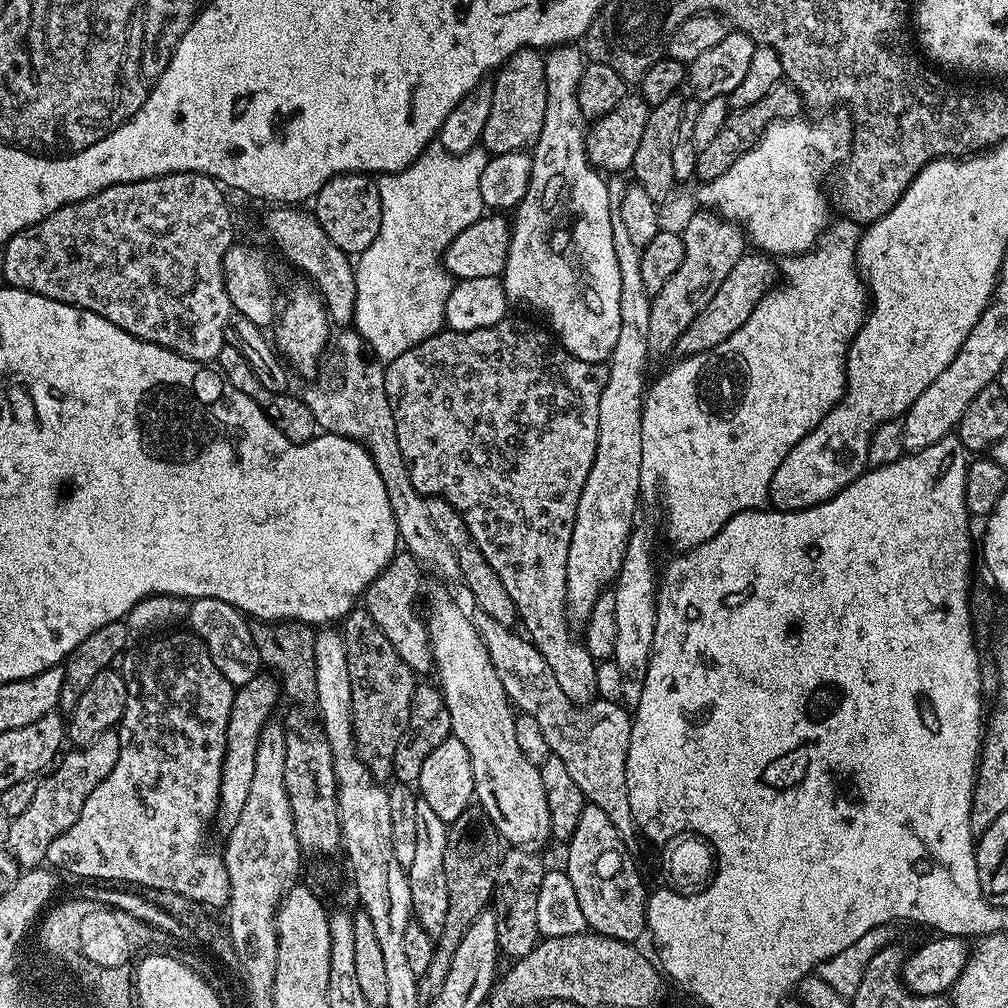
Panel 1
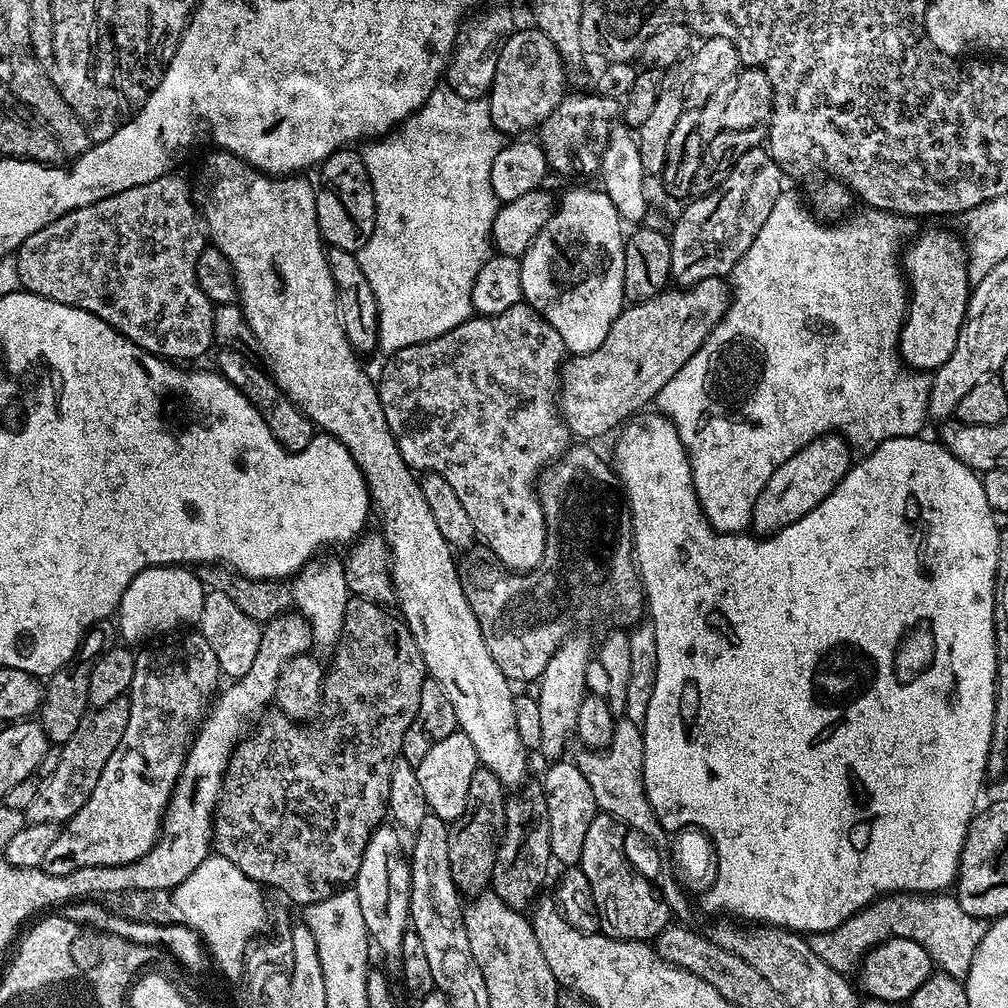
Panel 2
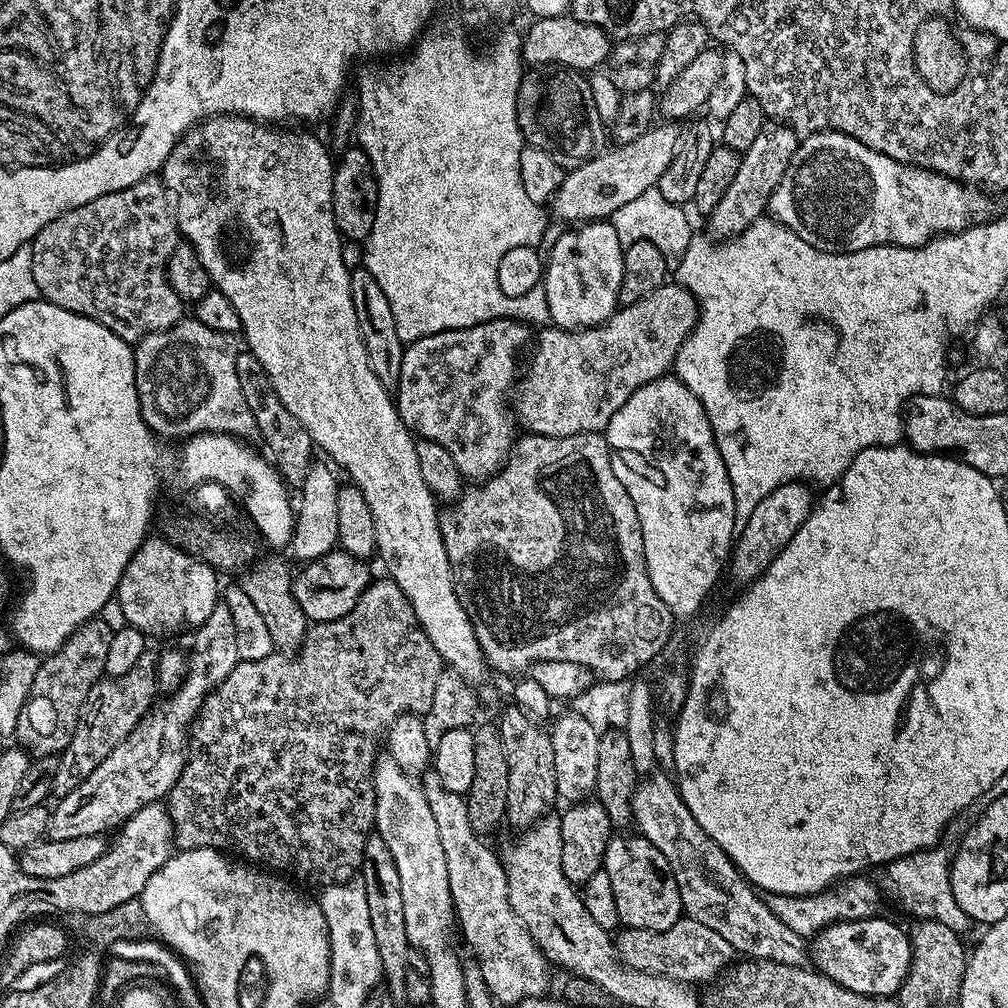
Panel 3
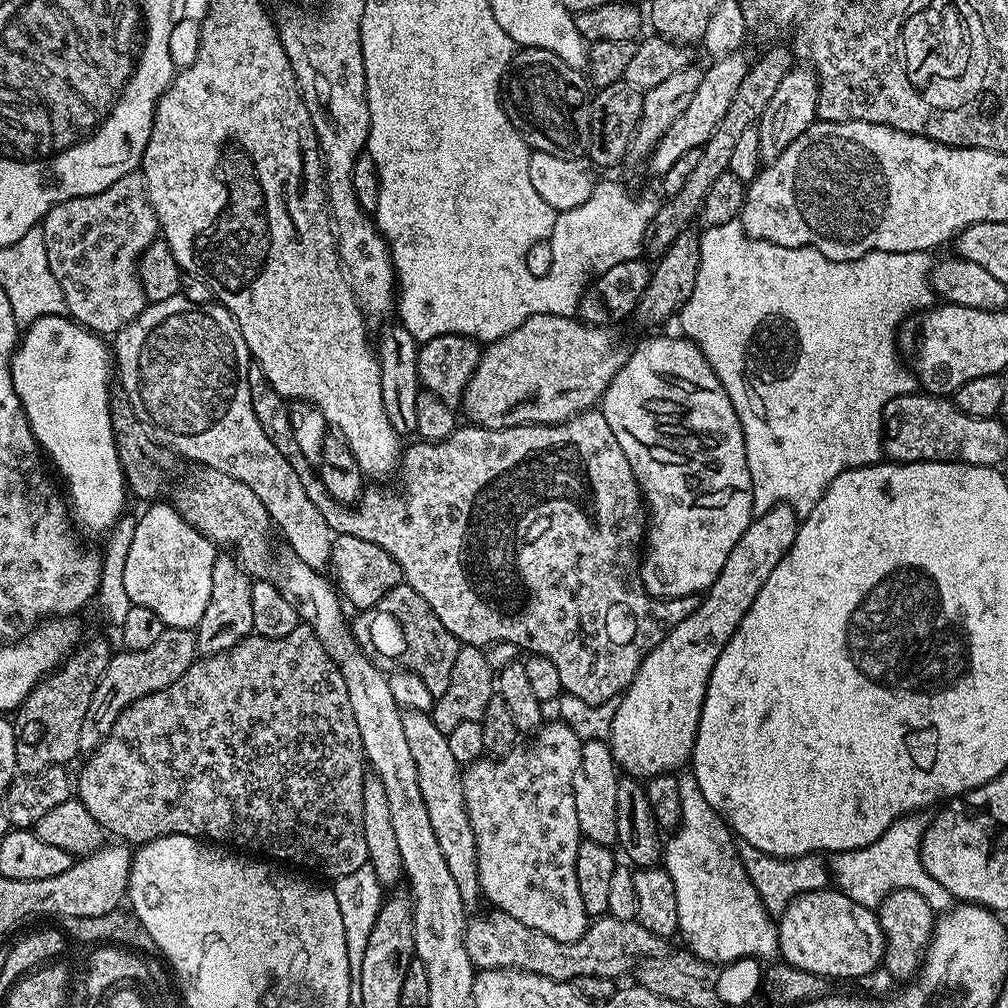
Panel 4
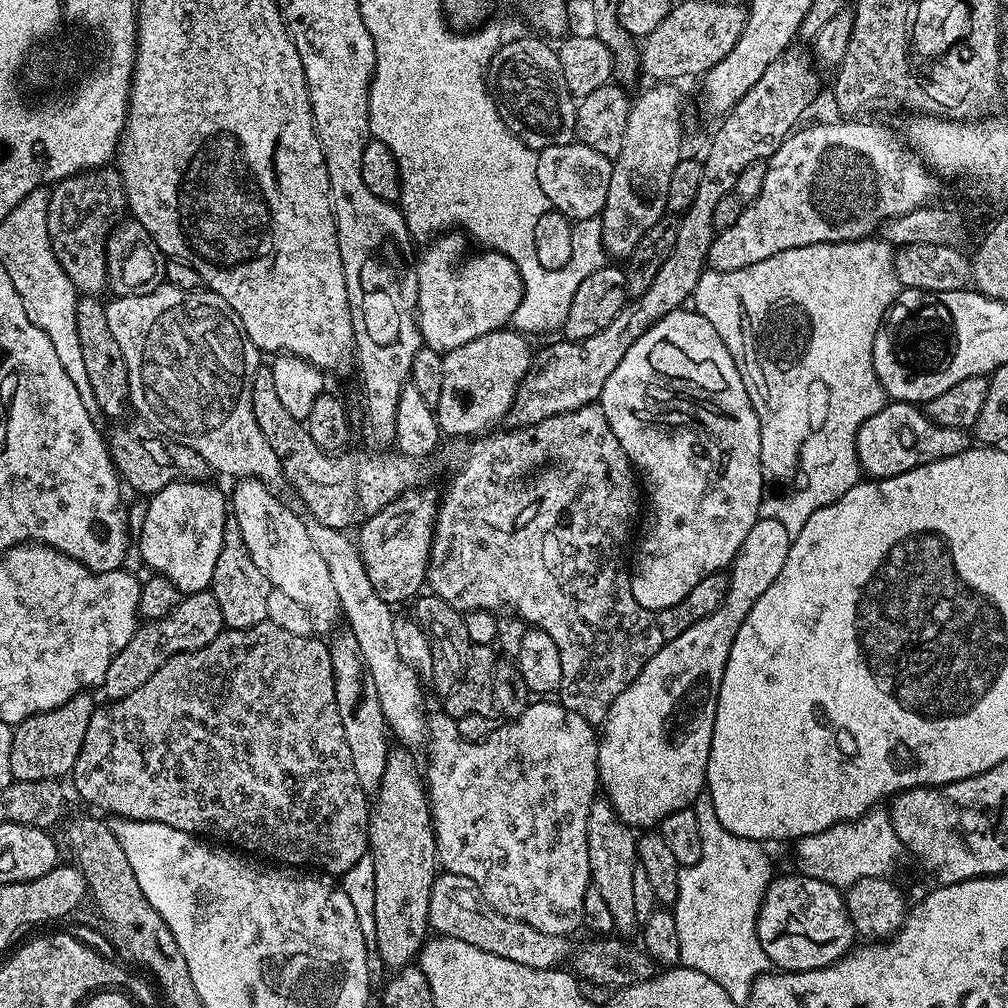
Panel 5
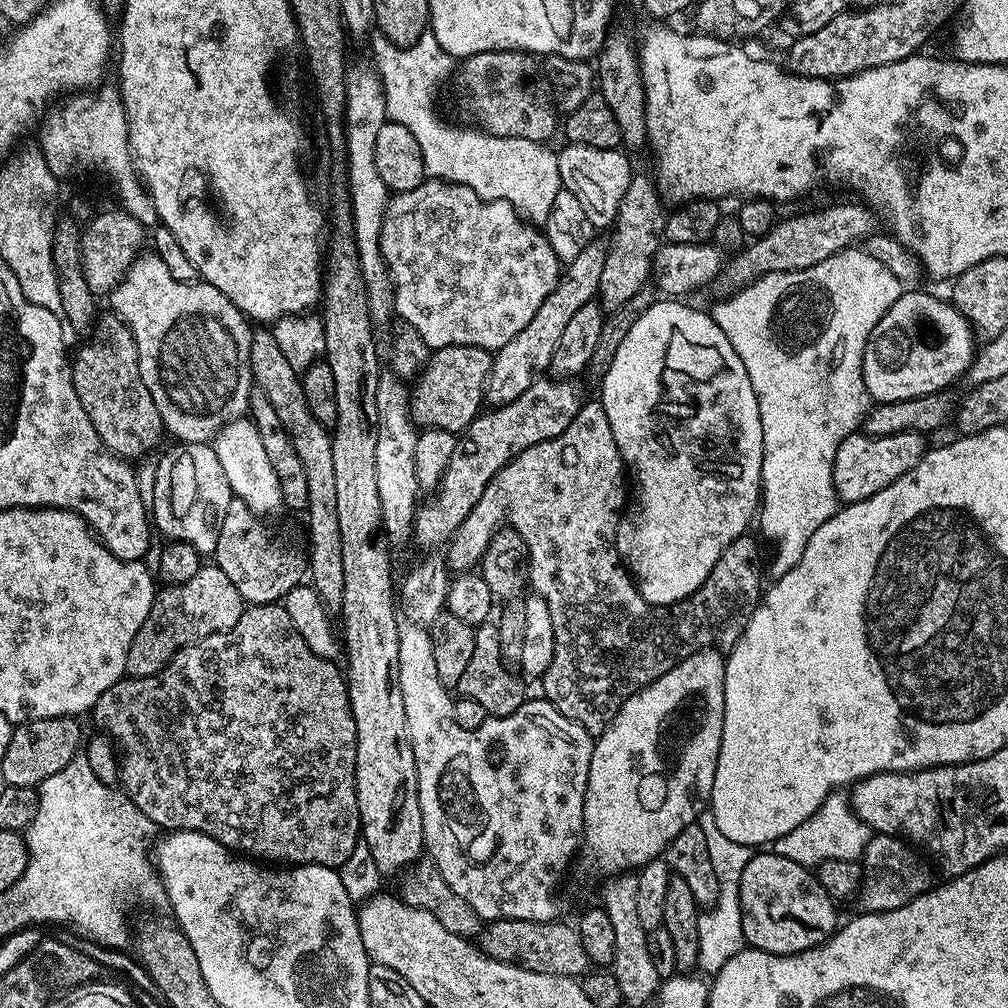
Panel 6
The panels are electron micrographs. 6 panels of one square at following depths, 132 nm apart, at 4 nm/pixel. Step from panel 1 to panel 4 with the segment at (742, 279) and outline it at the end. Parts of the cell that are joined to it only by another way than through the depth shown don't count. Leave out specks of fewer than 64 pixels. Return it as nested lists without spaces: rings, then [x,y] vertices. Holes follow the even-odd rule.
[[[534,314],[530,318],[526,318],[526,322],[522,322],[522,326],[518,326],[510,334],[503,336],[501,340],[493,340],[487,347],[483,349],[478,366],[474,370],[474,374],[470,378],[470,382],[466,386],[462,397],[462,405],[468,411],[468,416],[473,425],[481,428],[509,428],[510,426],[518,426],[519,424],[560,424],[564,420],[570,419],[571,416],[577,416],[580,412],[587,412],[595,409],[597,405],[604,399],[604,392],[607,391],[612,379],[618,374],[620,367],[628,361],[629,353],[624,352],[624,344],[616,336],[611,336],[609,329],[604,326],[593,326],[585,324],[583,320],[575,315],[560,317],[558,314]]]

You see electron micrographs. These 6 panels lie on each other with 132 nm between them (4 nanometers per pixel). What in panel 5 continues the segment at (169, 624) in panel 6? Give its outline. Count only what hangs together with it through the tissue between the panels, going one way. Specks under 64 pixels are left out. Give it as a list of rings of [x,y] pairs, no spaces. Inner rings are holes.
[[[210,590],[187,593],[178,602],[178,606],[170,610],[170,614],[160,620],[141,623],[137,627],[130,642],[126,642],[114,662],[110,662],[110,670],[106,670],[102,691],[108,695],[109,701],[126,698],[126,694],[131,694],[138,686],[142,686],[142,682],[146,682],[146,678],[150,678],[150,674],[154,674],[154,670],[162,666],[162,662],[174,658],[174,654],[179,652],[198,650],[214,642],[214,638],[218,638],[222,631],[225,631],[224,619],[222,610],[218,610],[214,594]]]

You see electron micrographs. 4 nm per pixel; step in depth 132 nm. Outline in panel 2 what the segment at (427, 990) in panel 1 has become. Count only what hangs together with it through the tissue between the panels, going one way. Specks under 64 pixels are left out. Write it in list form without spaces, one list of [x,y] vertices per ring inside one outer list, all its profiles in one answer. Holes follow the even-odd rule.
[[[477,767],[474,778],[470,778],[470,791],[466,793],[466,810],[462,810],[457,820],[451,821],[448,830],[450,874],[456,889],[465,897],[479,896],[492,883],[496,846],[504,835],[505,803],[504,784],[489,768]]]

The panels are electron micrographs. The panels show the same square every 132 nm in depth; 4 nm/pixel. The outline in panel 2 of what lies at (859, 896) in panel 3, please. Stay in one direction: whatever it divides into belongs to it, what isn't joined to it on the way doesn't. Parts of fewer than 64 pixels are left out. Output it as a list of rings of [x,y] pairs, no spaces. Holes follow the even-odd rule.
[[[893,892],[856,912],[829,932],[813,932],[807,937],[810,950],[834,970],[848,974],[859,969],[863,959],[872,949],[890,938],[910,938],[918,942],[926,954],[930,954],[933,965],[950,976],[963,978],[970,970],[974,950],[982,942],[986,924],[979,916],[966,914],[952,894],[913,894]]]

